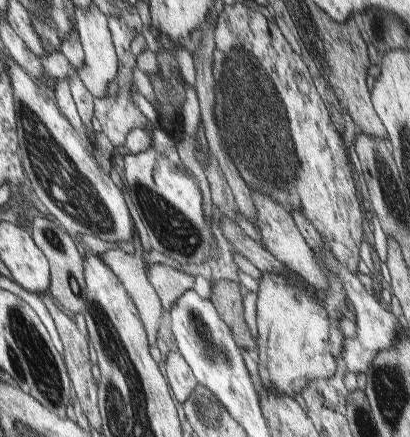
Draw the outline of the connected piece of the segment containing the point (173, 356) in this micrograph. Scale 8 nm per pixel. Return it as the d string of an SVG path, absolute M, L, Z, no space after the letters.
M167 351L164 360L164 370L169 381L170 392L174 395L174 400L182 404L194 390L197 380L178 351Z

